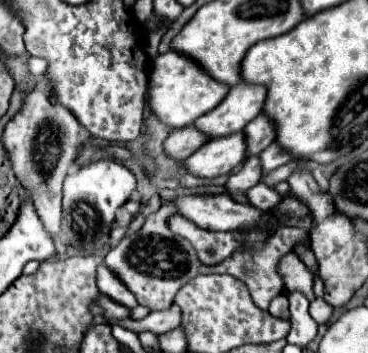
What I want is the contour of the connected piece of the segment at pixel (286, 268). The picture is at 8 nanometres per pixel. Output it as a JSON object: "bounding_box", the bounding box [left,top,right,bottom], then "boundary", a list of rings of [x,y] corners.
{"bounding_box":[277,254,315,300],"boundary":[[[285,254],[277,264],[277,272],[283,278],[285,290],[301,290],[309,300],[315,298],[311,290],[315,274],[307,270],[307,266],[297,258],[297,254]]]}

